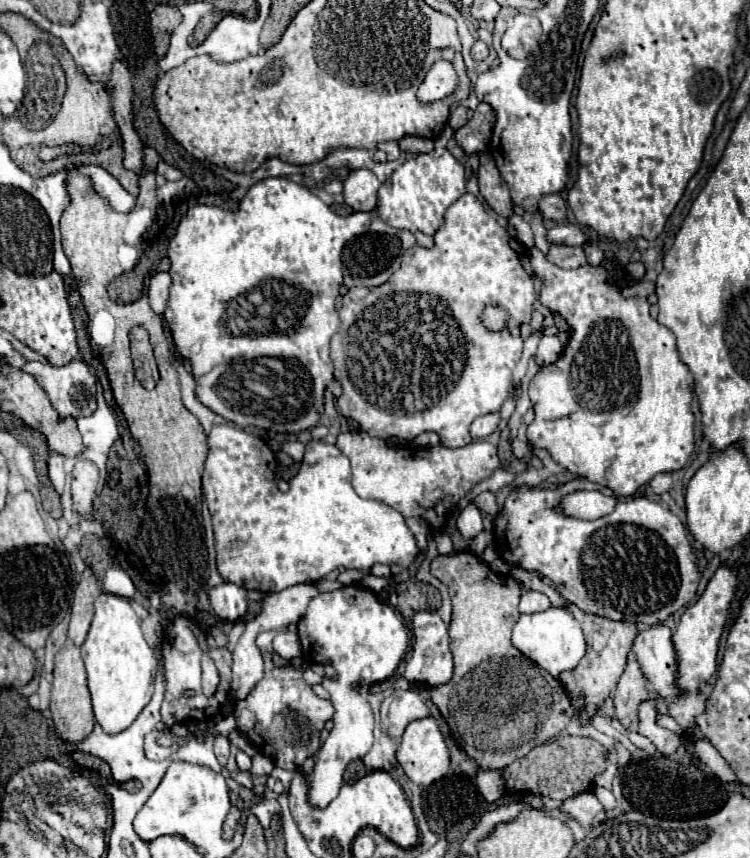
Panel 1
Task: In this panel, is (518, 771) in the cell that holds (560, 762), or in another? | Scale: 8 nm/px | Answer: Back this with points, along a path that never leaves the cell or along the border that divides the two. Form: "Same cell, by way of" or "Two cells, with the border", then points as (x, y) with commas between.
Same cell, by way of (525, 764)

